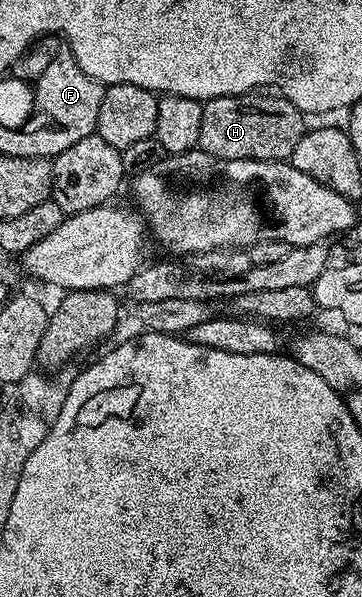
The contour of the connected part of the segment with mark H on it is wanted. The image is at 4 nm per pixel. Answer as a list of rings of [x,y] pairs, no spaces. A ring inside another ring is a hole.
[[[233,94],[205,99],[202,102],[204,116],[200,119],[197,149],[222,162],[281,162],[293,159],[296,144],[300,144],[308,129],[302,111],[283,101],[282,114],[269,114],[250,100],[249,97]]]

